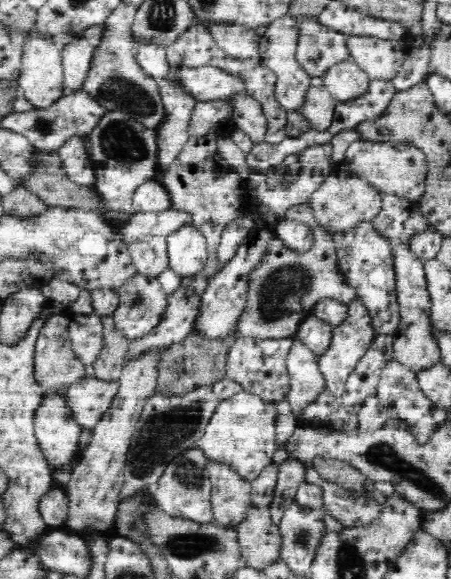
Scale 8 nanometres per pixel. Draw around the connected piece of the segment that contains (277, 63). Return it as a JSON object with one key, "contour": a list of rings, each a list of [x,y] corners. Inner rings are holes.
{"contour":[[[283,16],[271,22],[267,27],[260,42],[259,67],[265,68],[275,74],[275,88],[273,95],[275,99],[285,107],[287,111],[301,110],[305,102],[305,90],[310,86],[310,78],[295,60],[296,38],[298,30],[292,18]]]}

